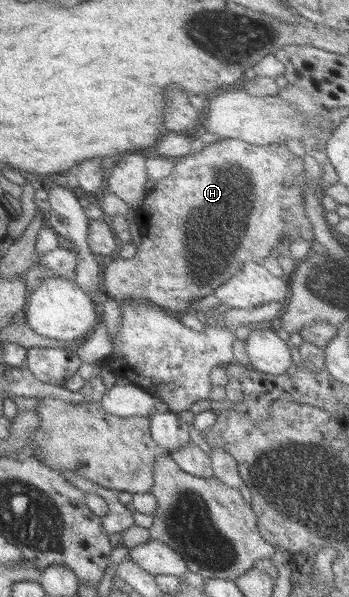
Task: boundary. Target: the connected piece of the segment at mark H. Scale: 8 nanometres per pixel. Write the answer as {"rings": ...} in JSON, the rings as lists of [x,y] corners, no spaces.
{"rings":[[[219,139],[214,144],[207,144],[200,152],[194,151],[192,156],[184,156],[175,160],[172,173],[166,178],[156,181],[153,189],[149,190],[145,200],[136,210],[136,224],[141,234],[141,242],[137,245],[136,254],[130,259],[110,259],[103,262],[101,287],[105,292],[105,296],[122,304],[124,302],[148,302],[156,305],[162,310],[167,311],[167,314],[177,316],[178,312],[196,310],[196,303],[209,295],[214,295],[214,292],[224,285],[228,279],[232,278],[245,262],[254,262],[261,264],[266,258],[270,257],[272,248],[276,248],[280,242],[292,243],[298,238],[302,240],[314,240],[312,224],[305,212],[304,191],[306,190],[306,176],[304,169],[304,158],[294,155],[284,142],[280,144],[268,144],[268,146],[250,146],[250,144],[242,144],[242,141],[237,139]]]}

